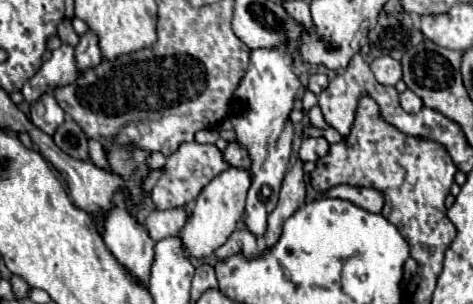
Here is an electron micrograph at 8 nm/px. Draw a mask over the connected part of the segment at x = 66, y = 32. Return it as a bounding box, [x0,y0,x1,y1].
[58,20,80,46]

